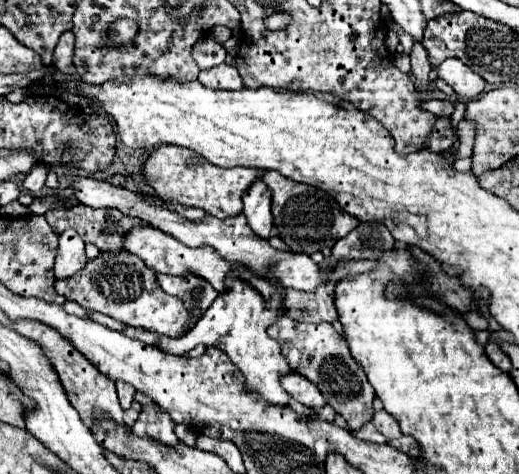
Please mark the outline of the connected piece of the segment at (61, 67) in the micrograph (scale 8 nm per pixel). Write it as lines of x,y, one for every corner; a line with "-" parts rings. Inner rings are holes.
64,31
56,49
54,49
54,67
62,73
74,73
72,53
74,53
74,33

